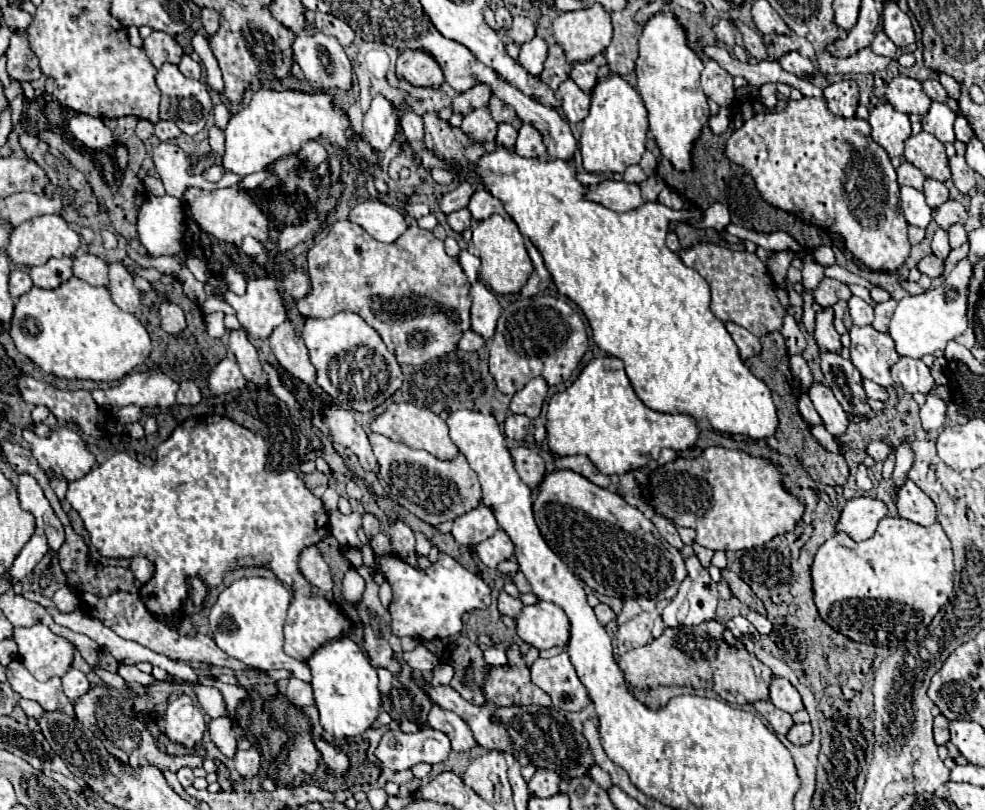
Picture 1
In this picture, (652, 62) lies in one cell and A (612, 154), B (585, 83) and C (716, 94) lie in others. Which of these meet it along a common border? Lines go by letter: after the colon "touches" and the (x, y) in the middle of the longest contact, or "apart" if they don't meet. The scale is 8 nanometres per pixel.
A: touches (644, 106)
B: apart
C: touches (700, 81)

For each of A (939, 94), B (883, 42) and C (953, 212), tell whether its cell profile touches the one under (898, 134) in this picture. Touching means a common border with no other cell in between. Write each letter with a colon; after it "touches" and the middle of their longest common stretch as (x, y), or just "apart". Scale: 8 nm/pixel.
A: apart
B: apart
C: apart

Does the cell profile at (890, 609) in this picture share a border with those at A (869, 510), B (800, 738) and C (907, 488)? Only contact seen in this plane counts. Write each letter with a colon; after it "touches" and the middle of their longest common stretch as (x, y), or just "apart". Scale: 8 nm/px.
A: touches (864, 539)
B: apart
C: touches (915, 522)

